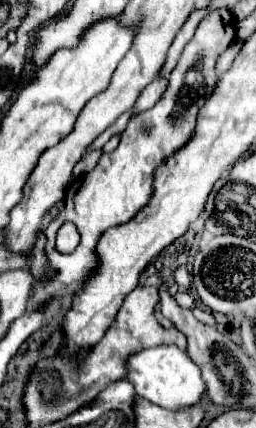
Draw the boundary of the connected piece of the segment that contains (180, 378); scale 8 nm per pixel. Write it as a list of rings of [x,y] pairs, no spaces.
[[[178,346],[146,348],[140,354],[130,356],[128,370],[130,370],[128,380],[134,384],[136,394],[166,410],[182,410],[182,408],[196,406],[200,404],[206,392],[206,384],[200,376],[198,366],[190,360],[186,350],[180,350]]]

